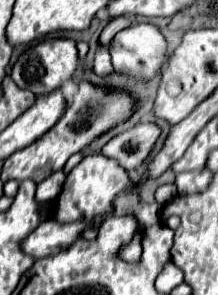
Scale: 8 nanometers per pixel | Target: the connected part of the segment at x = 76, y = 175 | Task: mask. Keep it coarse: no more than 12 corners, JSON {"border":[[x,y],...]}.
{"border":[[84,157],[56,199],[56,221],[104,215],[128,173]]}

